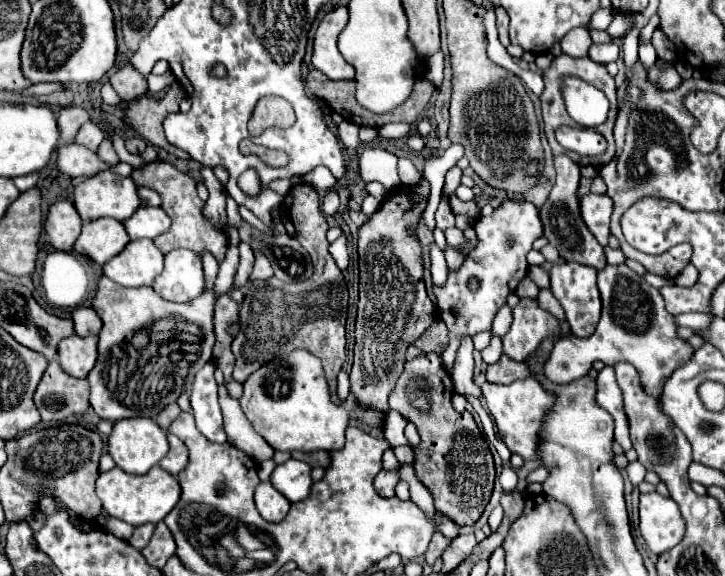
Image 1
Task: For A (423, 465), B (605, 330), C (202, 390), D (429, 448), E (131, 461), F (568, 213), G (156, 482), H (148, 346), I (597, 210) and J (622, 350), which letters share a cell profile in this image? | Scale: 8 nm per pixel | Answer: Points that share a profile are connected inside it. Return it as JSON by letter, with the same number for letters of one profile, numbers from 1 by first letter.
{"A":1,"B":2,"C":3,"D":1,"E":4,"F":5,"G":6,"H":7,"I":8,"J":2}

